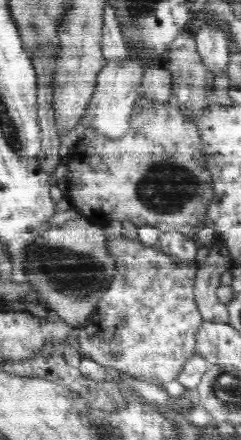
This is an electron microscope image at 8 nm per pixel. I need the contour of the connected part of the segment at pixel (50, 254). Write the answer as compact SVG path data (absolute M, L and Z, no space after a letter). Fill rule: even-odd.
M82 217L59 226L49 226L26 247L26 277L32 290L52 308L64 323L84 327L104 291L116 277L116 260L108 252L106 228Z

